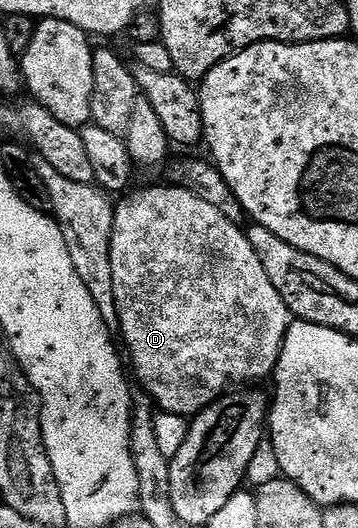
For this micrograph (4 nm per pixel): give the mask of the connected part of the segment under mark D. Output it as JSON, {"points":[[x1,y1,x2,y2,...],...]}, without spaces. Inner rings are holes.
{"points":[[167,184,167,185,168,185,168,186,152,186,152,187,150,187,150,188,149,188,149,190,144,190,144,191,142,191,142,192,141,192,141,194,136,194,136,195,134,195,134,196,133,196,133,198,128,198,128,199,126,199,126,200,125,200,125,202,124,202,124,203,122,203,122,204,121,204,121,206,120,206,120,203,119,203,119,205,117,205,117,206,116,206,116,207,115,207,115,210,114,210,114,224,113,224,113,225,112,225,112,235,111,235,111,236,110,236,110,272,111,272,111,273,112,273,112,275,113,275,113,276,114,276,114,300,115,300,115,301,116,301,116,311,117,311,117,312,118,312,118,320,119,320,119,321,120,321,120,324,119,324,119,327,118,327,118,334,119,334,119,333,120,333,120,334,121,334,121,336,122,336,122,337,124,337,124,346,125,346,125,347,124,347,124,346,123,346,123,349,124,349,124,350,125,350,125,351,126,351,126,354,127,354,127,350,126,350,126,349,128,349,128,354,129,354,129,356,130,356,130,357,132,357,132,366,133,366,133,368,134,368,134,369,136,369,136,378,137,378,137,380,138,380,138,381,140,381,140,382,141,382,141,384,142,384,142,385,144,385,144,386,145,386,145,387,144,387,144,386,141,386,141,387,143,387,143,389,144,389,144,390,145,390,145,391,146,391,146,393,147,393,147,395,148,395,148,397,149,397,149,398,151,398,151,399,152,399,152,401,153,401,153,403,155,403,155,405,156,405,156,406,157,406,157,407,159,407,159,409,160,409,160,410,161,410,161,411,163,411,163,413,165,413,165,414,183,414,183,415,185,415,185,416,195,416,195,415,197,415,197,414,199,414,199,413,200,413,200,411,201,411,201,410,205,410,205,409,206,409,206,408,207,408,207,407,208,407,208,405,209,405,209,404,211,404,211,403,212,403,212,402,217,402,217,400,218,400,218,399,220,399,220,398,223,398,223,397,225,397,225,395,227,395,227,394,228,394,228,393,229,393,229,391,231,391,231,390,232,390,232,389,233,389,233,388,244,388,244,387,247,387,247,386,244,386,244,385,246,385,246,384,247,384,247,382,260,382,260,381,262,381,262,380,263,380,263,378,268,378,268,379,271,379,271,378,272,378,272,377,273,377,273,374,274,374,274,371,275,371,275,369,276,369,276,362,277,362,277,361,278,361,278,359,279,359,279,358,280,358,280,349,281,349,281,348,282,348,282,344,283,344,283,343,284,343,284,337,285,337,285,336,286,336,286,332,287,332,287,331,288,331,288,323,289,323,289,321,290,321,290,315,289,315,289,313,288,313,288,305,286,305,286,303,284,303,284,301,283,301,283,300,282,300,282,296,278,296,278,288,274,288,274,284,270,284,270,276,266,276,266,268,265,268,265,267,264,267,264,265,263,265,263,264,262,264,262,260,258,260,258,256,257,256,257,255,256,255,256,253,255,253,255,252,254,252,254,248,253,248,253,247,252,247,252,245,251,245,251,244,250,244,250,240,249,240,249,239,248,239,248,235,247,235,247,233,245,233,245,231,244,231,244,230,243,230,243,229,241,229,241,230,239,230,239,229,240,229,240,228,241,228,241,227,240,227,240,226,239,226,239,225,237,225,237,223,234,223,234,222,232,222,232,221,230,221,230,220,229,220,229,219,228,219,228,218,227,218,227,217,226,217,226,216,222,216,222,212,218,212,218,208,214,208,214,207,213,207,213,206,211,206,211,205,210,205,210,204,206,204,206,200,198,200,198,196,194,196,194,192,190,192,190,191,189,191,189,190,184,190,184,189,182,189,182,187,181,187,181,186,177,186,177,185,175,185,175,184]]}

